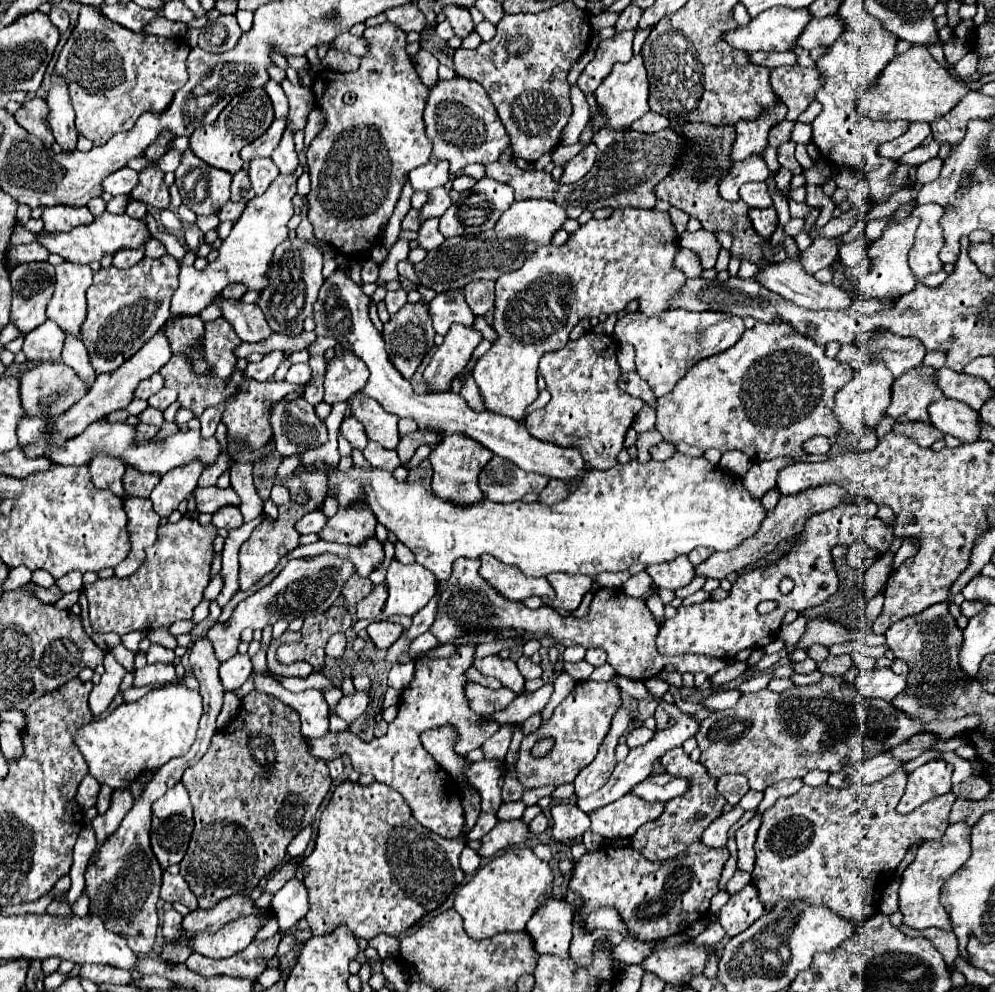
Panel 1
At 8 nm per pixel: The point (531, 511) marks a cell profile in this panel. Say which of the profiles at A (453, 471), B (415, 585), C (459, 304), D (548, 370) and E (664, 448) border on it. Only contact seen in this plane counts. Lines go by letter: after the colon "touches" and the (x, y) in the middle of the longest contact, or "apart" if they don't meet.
A: touches (454, 501)
B: touches (428, 570)
C: apart
D: touches (600, 469)
E: touches (664, 459)

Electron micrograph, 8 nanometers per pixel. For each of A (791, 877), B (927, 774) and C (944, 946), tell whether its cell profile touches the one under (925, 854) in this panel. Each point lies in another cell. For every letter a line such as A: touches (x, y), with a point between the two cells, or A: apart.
A: touches (939, 838)
B: apart
C: touches (936, 927)

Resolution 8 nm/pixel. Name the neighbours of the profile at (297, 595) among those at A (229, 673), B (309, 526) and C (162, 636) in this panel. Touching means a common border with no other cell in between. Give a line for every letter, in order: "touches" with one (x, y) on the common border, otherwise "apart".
A: touches (229, 658)
B: apart
C: apart

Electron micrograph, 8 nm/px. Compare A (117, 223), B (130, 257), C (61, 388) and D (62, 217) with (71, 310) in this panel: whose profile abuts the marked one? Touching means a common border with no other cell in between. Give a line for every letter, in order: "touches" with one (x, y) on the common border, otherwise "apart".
A: touches (76, 262)
B: apart
C: apart
D: apart

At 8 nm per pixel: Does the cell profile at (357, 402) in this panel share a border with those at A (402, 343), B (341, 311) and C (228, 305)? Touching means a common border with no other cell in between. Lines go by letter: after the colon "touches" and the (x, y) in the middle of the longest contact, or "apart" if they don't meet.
A: apart
B: touches (380, 404)
C: apart

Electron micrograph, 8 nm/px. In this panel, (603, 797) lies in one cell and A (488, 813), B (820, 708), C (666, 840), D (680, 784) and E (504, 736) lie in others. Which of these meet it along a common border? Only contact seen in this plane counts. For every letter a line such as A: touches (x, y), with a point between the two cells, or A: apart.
A: apart
B: touches (697, 730)
C: touches (668, 749)
D: touches (640, 782)
E: apart

